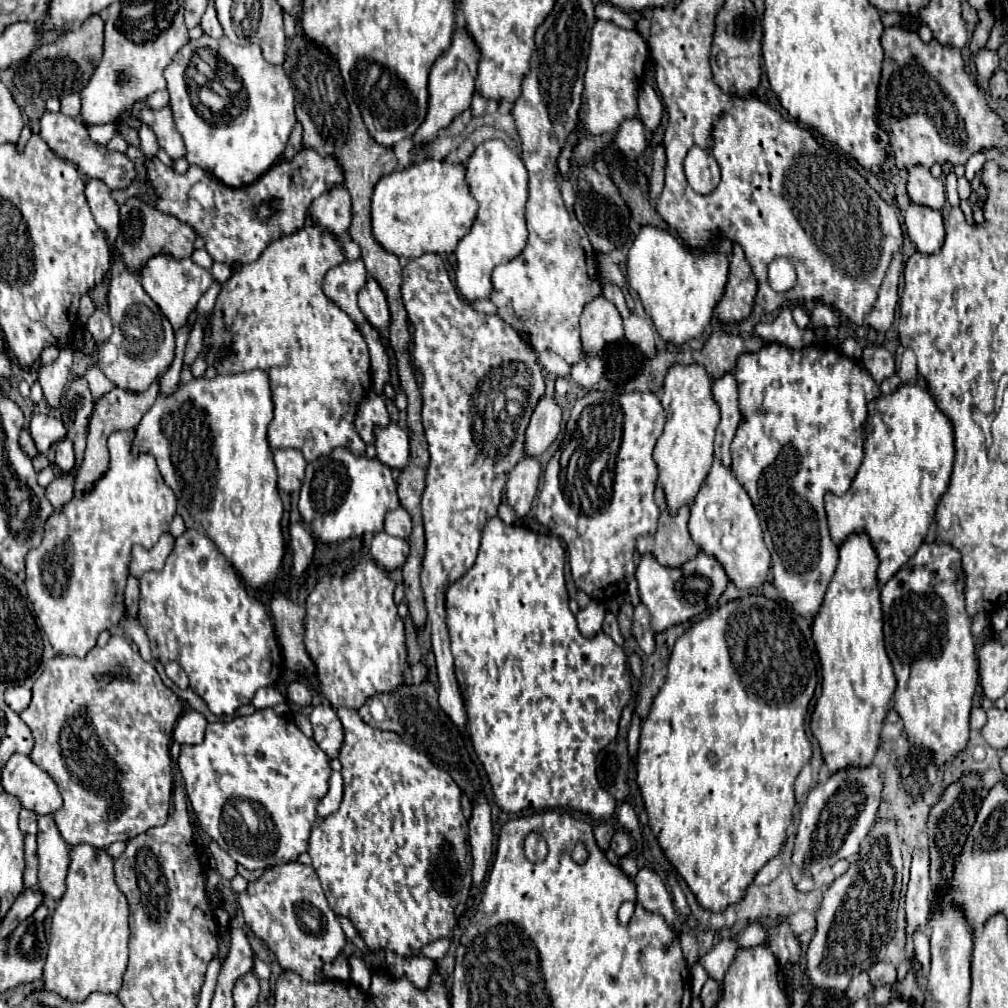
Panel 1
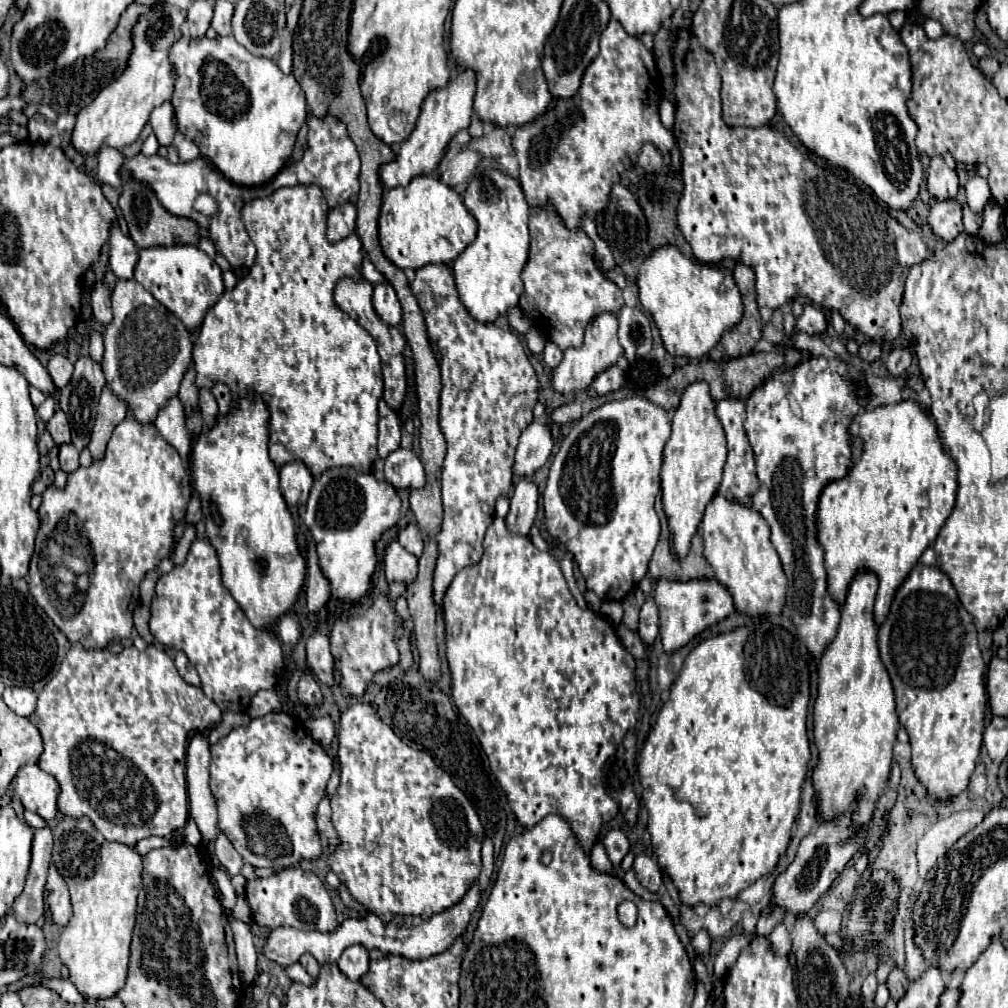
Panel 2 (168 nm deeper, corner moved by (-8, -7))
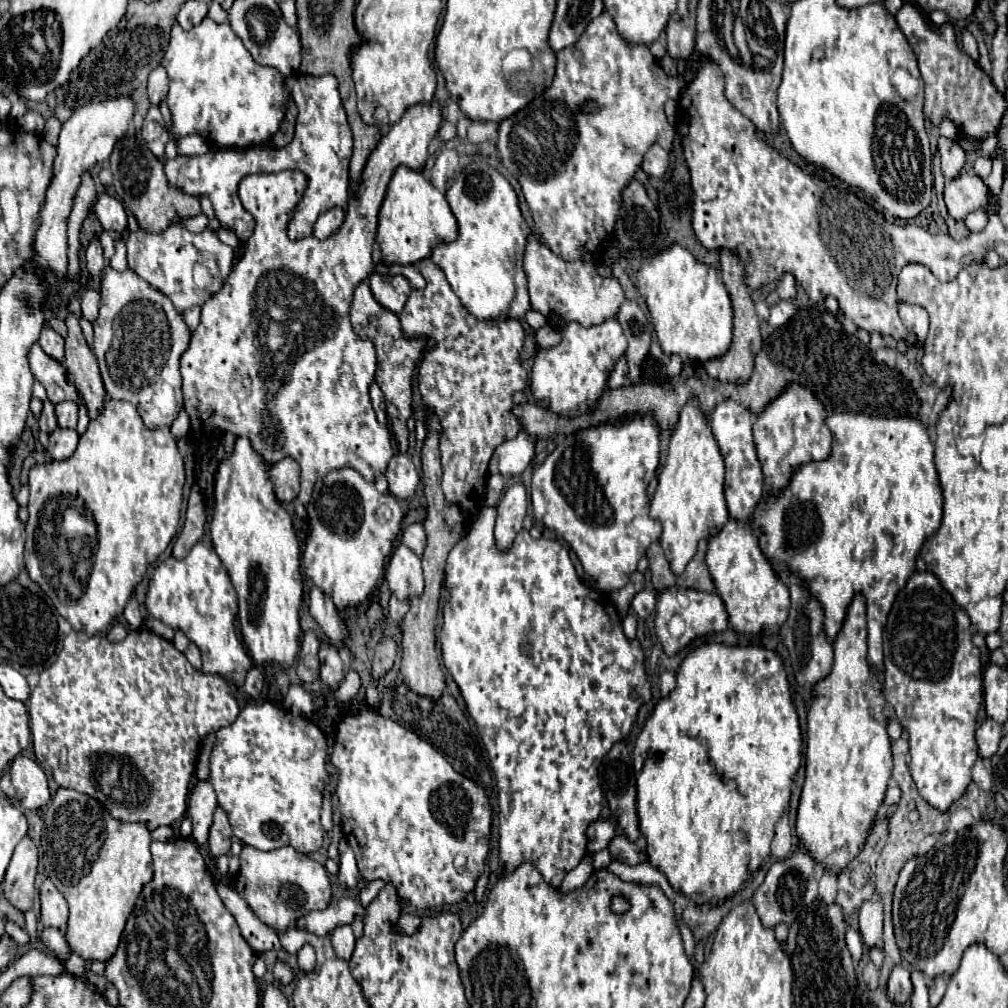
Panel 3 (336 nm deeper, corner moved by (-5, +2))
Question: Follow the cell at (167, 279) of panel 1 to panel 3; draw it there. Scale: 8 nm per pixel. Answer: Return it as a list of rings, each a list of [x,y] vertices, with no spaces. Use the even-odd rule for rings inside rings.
[[[170,225],[166,231],[156,233],[156,235],[140,229],[136,233],[130,233],[126,239],[128,267],[138,277],[142,277],[152,287],[156,287],[166,297],[170,297],[170,301],[174,303],[178,313],[184,317],[186,325],[190,329],[194,329],[200,321],[202,301],[206,301],[206,297],[210,297],[210,293],[216,293],[222,287],[222,283],[226,281],[226,275],[232,269],[232,265],[230,265],[232,249],[228,249],[226,245],[218,245],[218,243],[220,243],[218,235],[212,233],[210,229],[206,229],[200,235],[190,233],[182,225]],[[216,245],[222,253],[214,251]]]

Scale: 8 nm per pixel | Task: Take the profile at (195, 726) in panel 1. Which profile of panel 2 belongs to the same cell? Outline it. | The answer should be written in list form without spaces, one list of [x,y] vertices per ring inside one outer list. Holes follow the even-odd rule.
[[[195,734],[187,748],[187,786],[189,786],[189,816],[195,820],[203,844],[209,844],[219,834],[217,802],[209,790],[209,742]]]

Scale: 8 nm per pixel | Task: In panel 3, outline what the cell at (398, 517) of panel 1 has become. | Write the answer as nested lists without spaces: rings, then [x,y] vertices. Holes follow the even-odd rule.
[[[414,523],[410,527],[404,529],[402,533],[402,539],[400,539],[402,545],[410,547],[418,557],[422,557],[424,553],[424,547],[426,547],[426,535],[424,535],[424,527],[420,523]]]

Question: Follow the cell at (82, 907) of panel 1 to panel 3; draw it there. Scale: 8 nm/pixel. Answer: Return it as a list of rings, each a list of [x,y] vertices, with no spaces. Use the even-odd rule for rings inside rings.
[[[58,789],[54,795],[46,815],[42,829],[42,857],[44,869],[48,877],[54,881],[58,891],[66,897],[70,905],[70,921],[68,921],[68,945],[72,953],[80,955],[86,965],[100,961],[106,963],[118,949],[120,935],[124,931],[126,919],[132,913],[132,907],[144,887],[152,877],[152,859],[150,859],[150,831],[138,823],[118,823],[114,821],[98,801],[86,797],[82,793],[74,793],[70,789]],[[96,837],[104,837],[102,847],[96,853]]]

